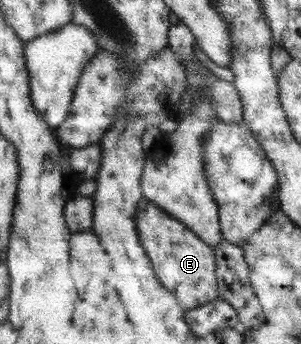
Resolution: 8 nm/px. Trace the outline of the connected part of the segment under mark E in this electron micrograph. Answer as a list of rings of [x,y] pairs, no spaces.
[[[145,198],[137,206],[136,228],[157,279],[177,298],[184,310],[195,309],[218,298],[213,246],[201,241],[186,225]]]

